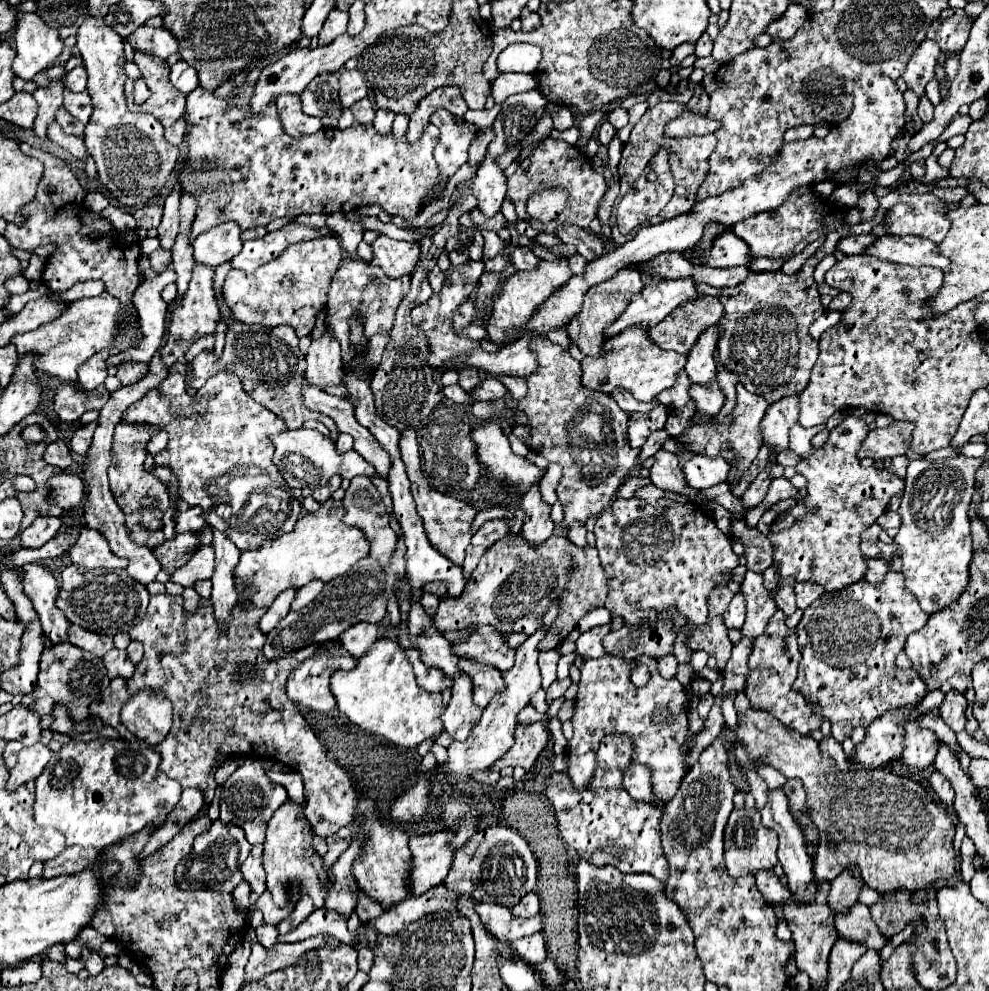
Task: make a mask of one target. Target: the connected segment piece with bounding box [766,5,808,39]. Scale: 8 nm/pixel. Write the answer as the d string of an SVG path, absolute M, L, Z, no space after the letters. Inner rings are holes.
M790 5L786 9L786 13L774 25L770 25L766 29L766 33L772 37L778 37L778 39L792 39L806 17L808 17L808 9L804 5L796 5L796 7Z

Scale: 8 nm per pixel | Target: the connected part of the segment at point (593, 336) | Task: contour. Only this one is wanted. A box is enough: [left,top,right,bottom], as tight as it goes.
[568,269,642,355]

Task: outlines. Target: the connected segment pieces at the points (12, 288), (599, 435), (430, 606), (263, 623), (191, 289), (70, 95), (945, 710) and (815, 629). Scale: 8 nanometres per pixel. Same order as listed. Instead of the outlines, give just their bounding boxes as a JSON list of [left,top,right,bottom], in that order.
[[6,275,30,293],[510,337,638,531],[420,591,440,617],[258,591,296,633],[160,263,220,367],[64,89,92,125],[940,691,966,733],[794,571,928,743]]

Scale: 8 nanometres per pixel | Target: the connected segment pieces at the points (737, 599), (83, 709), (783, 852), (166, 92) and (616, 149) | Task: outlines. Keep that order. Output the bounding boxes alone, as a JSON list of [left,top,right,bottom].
[[724,593,746,629],[34,641,110,721],[760,789,818,905],[126,51,186,127],[607,135,623,174]]

